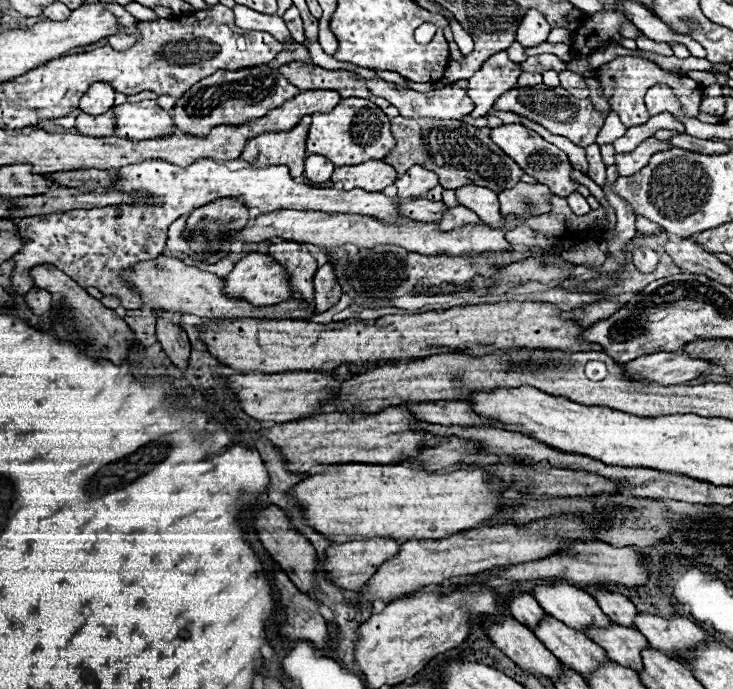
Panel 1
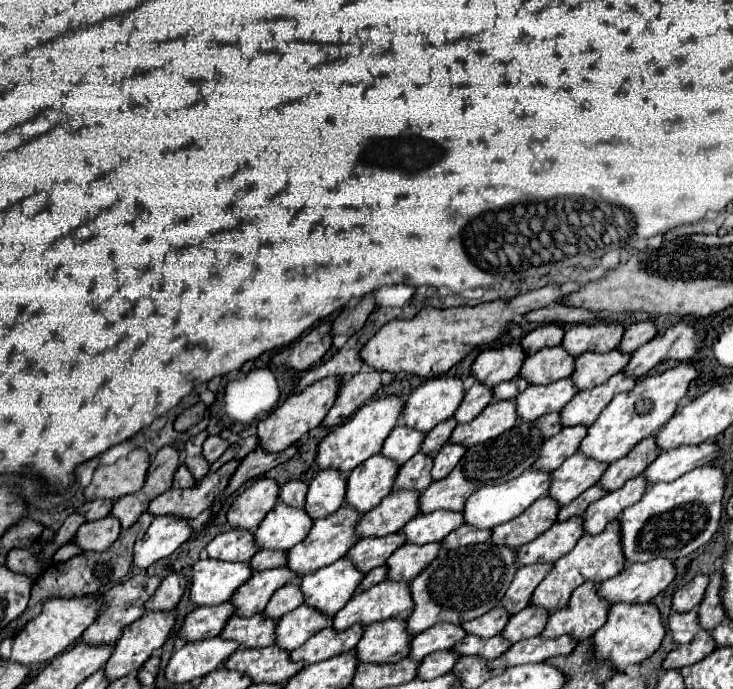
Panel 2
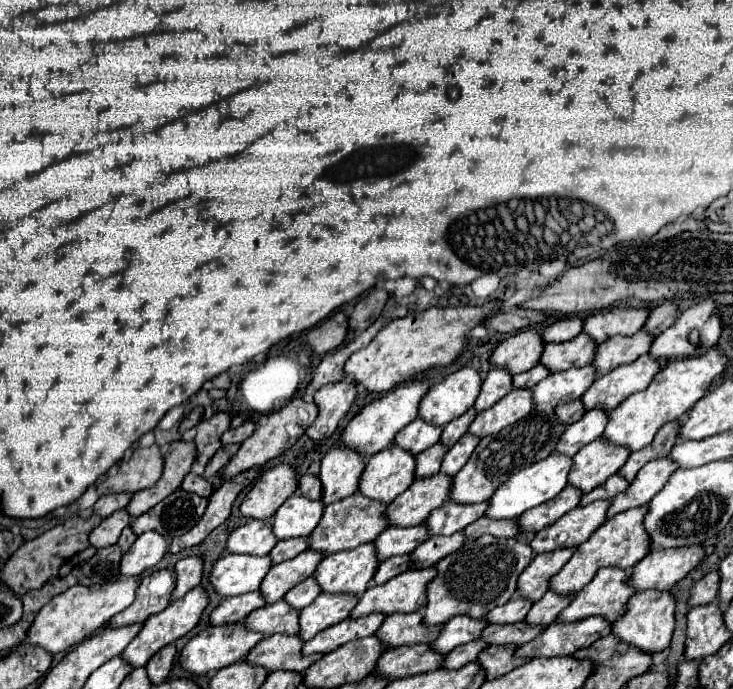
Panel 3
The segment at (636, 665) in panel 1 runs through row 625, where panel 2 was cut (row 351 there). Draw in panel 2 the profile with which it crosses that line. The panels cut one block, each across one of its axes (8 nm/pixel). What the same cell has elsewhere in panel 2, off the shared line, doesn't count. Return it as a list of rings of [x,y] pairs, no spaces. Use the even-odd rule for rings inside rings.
[[[610,350],[606,354],[588,352],[576,358],[574,372],[572,372],[572,384],[578,390],[588,390],[598,384],[604,384],[612,374],[620,372],[628,364],[630,356],[620,354],[620,350]]]

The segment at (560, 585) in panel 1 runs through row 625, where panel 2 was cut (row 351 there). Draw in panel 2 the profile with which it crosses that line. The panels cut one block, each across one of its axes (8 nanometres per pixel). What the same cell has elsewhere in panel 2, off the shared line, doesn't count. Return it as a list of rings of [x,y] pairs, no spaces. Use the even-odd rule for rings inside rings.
[[[618,322],[576,324],[570,330],[566,330],[562,344],[568,350],[568,354],[574,354],[574,358],[586,352],[604,354],[618,346],[618,342],[622,340],[622,334],[624,334],[624,328]]]

